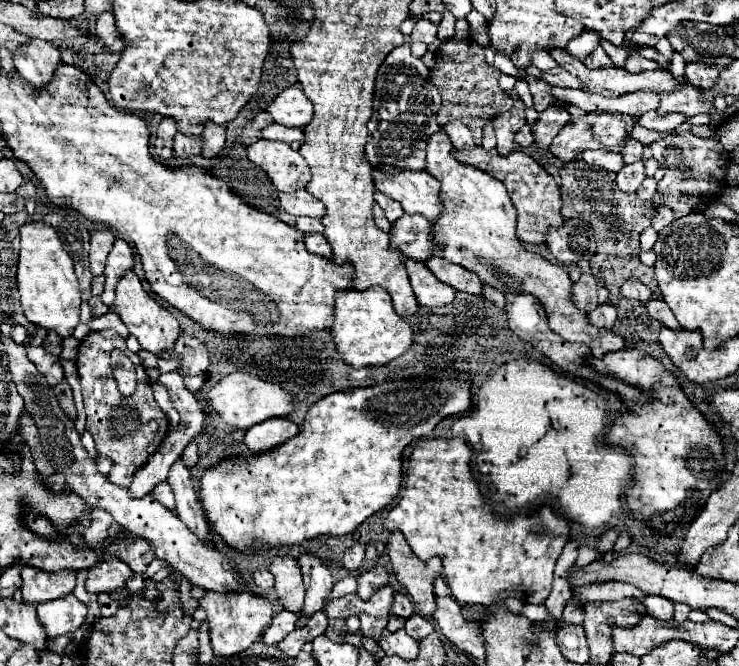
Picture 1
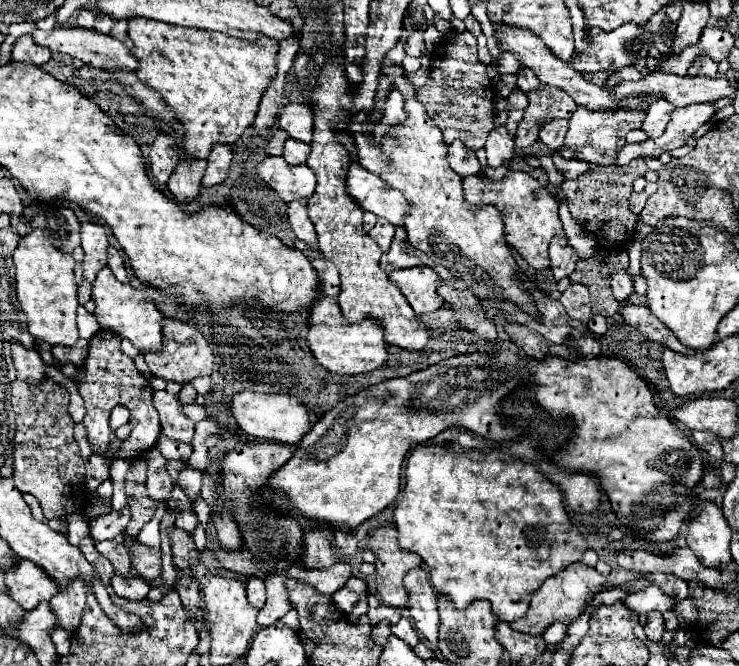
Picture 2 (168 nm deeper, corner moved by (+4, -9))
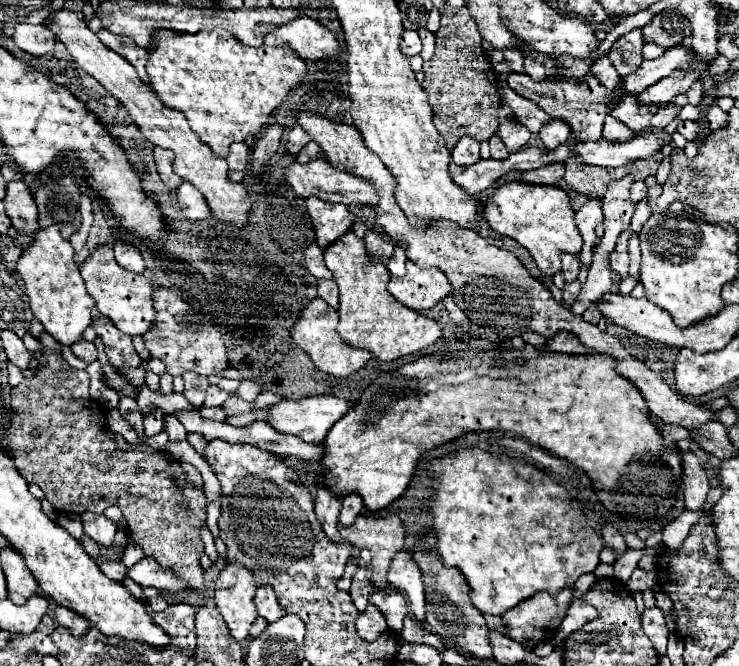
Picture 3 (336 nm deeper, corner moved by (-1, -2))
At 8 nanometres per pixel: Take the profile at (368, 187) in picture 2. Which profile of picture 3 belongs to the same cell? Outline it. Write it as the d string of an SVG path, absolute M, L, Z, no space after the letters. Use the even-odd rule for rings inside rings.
M326 158L320 160L310 160L308 164L300 164L300 162L292 162L288 168L284 168L284 178L286 184L302 198L308 196L318 196L326 202L340 202L346 204L348 208L354 206L376 206L378 200L378 192L376 188L372 188L372 184L368 184L368 180L360 180L360 176L352 176L352 172L348 170L340 170L336 168L332 162L328 162Z

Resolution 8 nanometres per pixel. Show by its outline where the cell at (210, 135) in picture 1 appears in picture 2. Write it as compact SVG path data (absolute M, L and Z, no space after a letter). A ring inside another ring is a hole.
M229 145L213 147L213 151L207 159L209 165L207 165L207 171L203 175L203 187L213 187L213 185L219 185L227 179L231 157L233 157L233 153L231 153Z

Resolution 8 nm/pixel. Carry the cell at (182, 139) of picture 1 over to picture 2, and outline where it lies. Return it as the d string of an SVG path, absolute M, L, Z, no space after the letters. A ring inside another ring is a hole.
M195 161L191 167L177 167L171 175L167 187L179 203L191 203L201 191L201 177L207 167L207 161Z

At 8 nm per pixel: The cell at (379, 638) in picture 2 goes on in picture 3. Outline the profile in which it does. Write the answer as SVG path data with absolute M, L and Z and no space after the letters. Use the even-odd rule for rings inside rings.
M368 604L368 608L360 614L356 628L358 628L360 638L376 640L382 632L388 630L388 624L384 620L384 614L380 614L380 610L374 604Z

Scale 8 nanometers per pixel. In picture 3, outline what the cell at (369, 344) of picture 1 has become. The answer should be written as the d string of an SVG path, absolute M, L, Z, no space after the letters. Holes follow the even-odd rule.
M318 296L304 308L300 320L294 324L292 328L292 338L294 342L306 350L310 354L310 358L314 360L314 364L326 372L332 374L336 378L346 378L348 374L360 370L366 366L366 362L372 358L372 352L368 350L356 350L350 344L344 344L344 340L340 340L340 334L336 332L336 324L338 324L338 312L328 308L324 304L324 300L320 300Z

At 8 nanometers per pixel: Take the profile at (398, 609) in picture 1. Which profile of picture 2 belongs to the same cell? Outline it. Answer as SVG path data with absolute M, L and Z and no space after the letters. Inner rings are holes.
M403 617L397 625L393 625L391 631L393 631L393 635L397 635L399 639L403 639L403 641L405 641L407 645L411 645L411 647L415 647L415 645L419 643L419 637L417 637L417 633L413 631L413 627L411 627L411 623L409 623L407 617Z

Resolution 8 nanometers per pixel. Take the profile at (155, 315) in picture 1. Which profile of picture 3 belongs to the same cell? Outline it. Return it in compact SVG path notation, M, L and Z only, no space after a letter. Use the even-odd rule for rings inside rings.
M100 246L98 250L94 250L80 266L80 272L86 282L88 294L96 300L96 308L102 316L108 316L124 334L130 336L142 336L150 330L150 326L156 320L156 310L152 300L154 286L142 274L134 274L120 268L118 262L114 260L114 252L110 246Z

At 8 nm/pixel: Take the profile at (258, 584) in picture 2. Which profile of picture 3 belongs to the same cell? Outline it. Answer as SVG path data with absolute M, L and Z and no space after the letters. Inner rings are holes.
M260 586L256 590L254 596L254 604L260 616L264 616L268 622L276 622L278 618L284 616L284 610L280 608L276 596L274 596L274 588L272 586Z

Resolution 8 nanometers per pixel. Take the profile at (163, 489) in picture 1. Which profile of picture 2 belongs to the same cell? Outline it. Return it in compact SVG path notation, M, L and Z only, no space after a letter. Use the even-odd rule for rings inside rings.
M179 511L177 517L175 517L175 525L183 531L189 531L193 533L195 527L197 527L197 517L191 513L191 511Z

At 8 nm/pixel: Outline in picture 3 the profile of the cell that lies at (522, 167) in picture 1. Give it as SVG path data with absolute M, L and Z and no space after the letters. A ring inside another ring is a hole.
M520 180L498 186L484 200L484 218L488 220L492 230L500 232L502 236L514 238L520 246L528 248L538 268L546 276L560 272L562 252L578 254L582 250L582 236L574 222L568 192L560 186L524 184Z

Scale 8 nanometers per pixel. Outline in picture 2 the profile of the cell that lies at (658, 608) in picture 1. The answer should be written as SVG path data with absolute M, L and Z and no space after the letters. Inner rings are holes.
M651 611L649 617L647 617L647 623L643 625L645 629L645 635L649 641L653 643L659 643L661 637L663 637L663 631L665 631L665 625L663 625L663 615L659 611Z

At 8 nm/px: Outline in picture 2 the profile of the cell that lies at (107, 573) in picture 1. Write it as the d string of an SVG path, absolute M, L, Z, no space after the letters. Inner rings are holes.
M113 575L111 579L113 591L119 597L125 597L129 601L141 601L147 597L149 589L151 589L151 581L147 583L143 577L121 577L121 575Z

